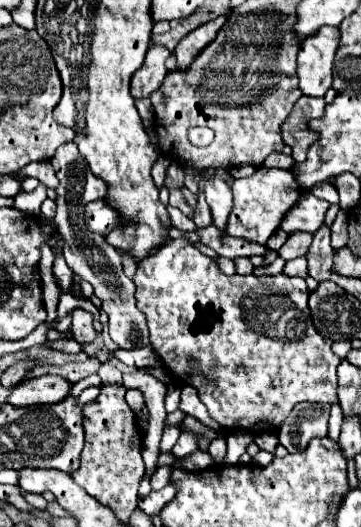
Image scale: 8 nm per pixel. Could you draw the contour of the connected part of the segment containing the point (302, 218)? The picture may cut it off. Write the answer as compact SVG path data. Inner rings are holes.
M303 192L299 204L295 204L295 208L291 208L291 212L287 212L287 216L283 218L281 230L285 230L287 234L297 230L315 232L323 224L327 208L329 202L315 198L311 192Z

